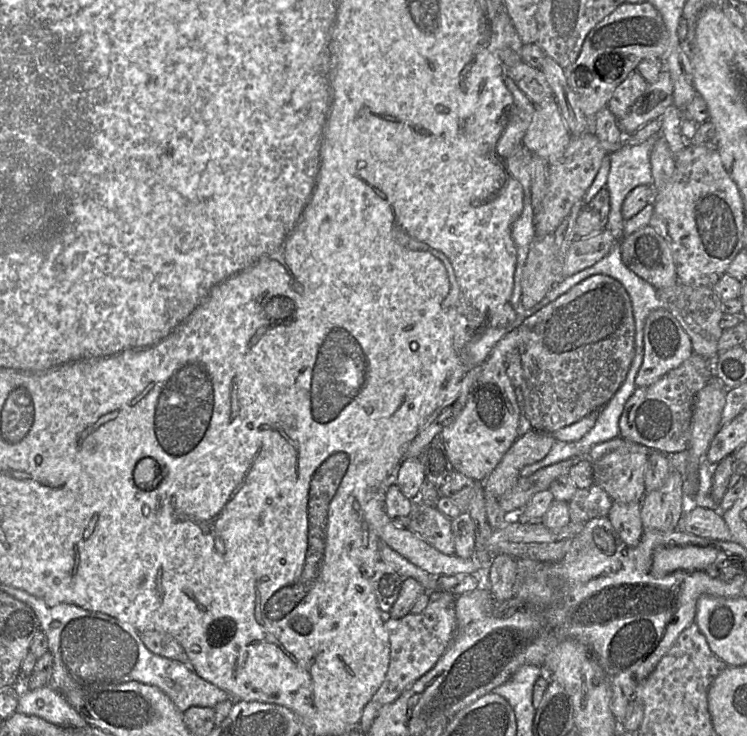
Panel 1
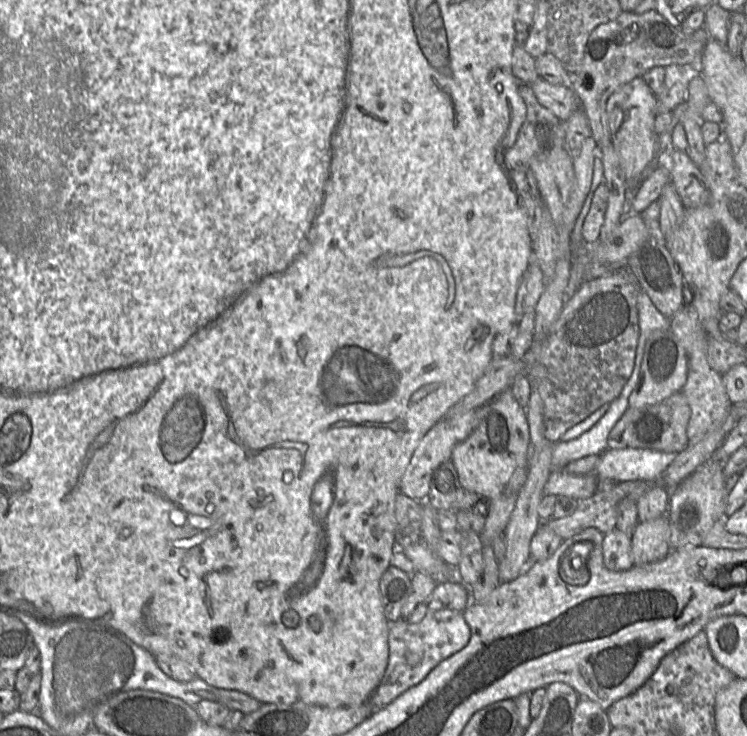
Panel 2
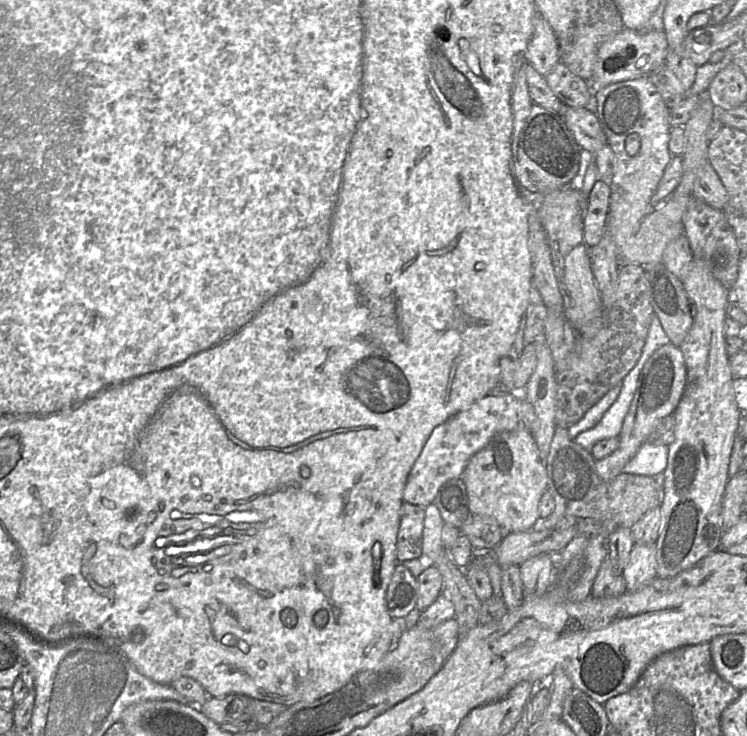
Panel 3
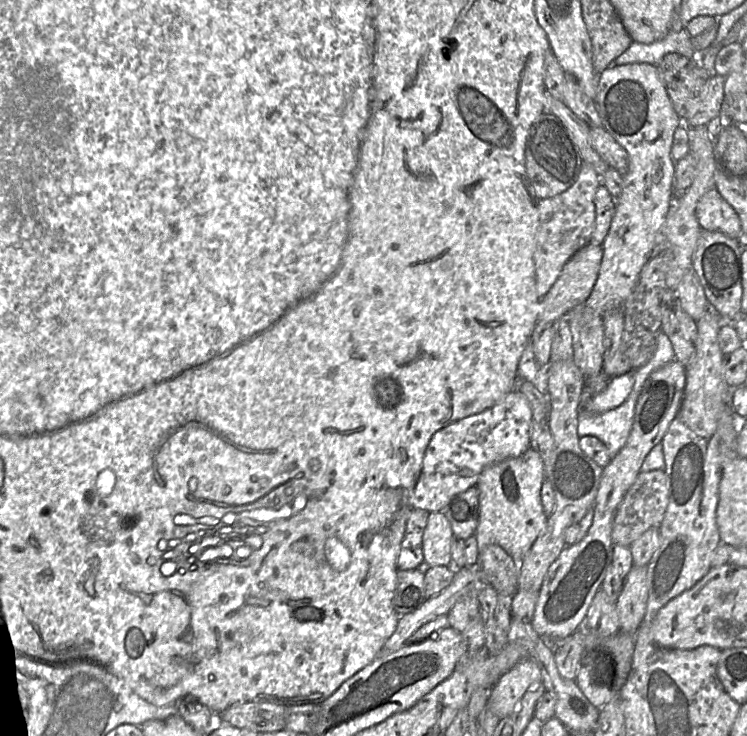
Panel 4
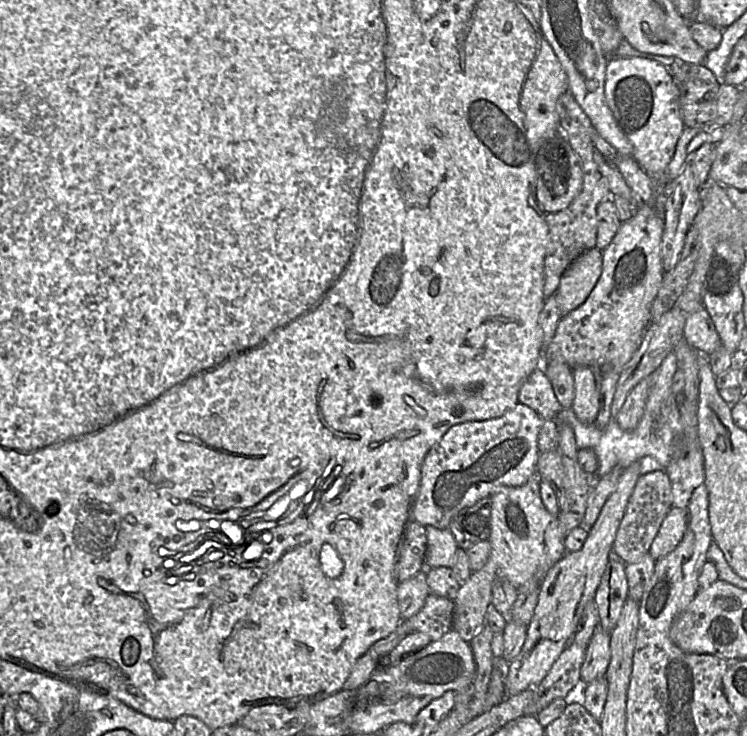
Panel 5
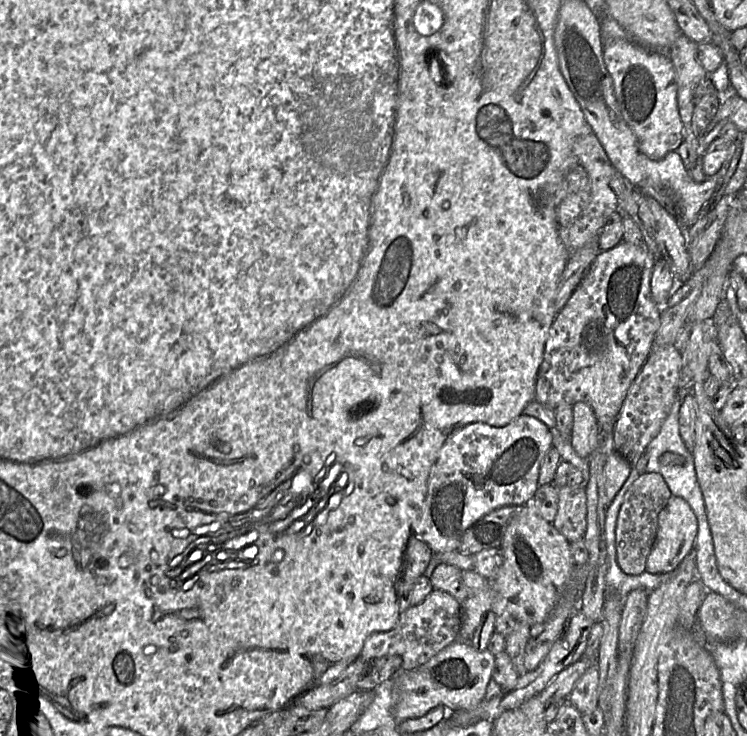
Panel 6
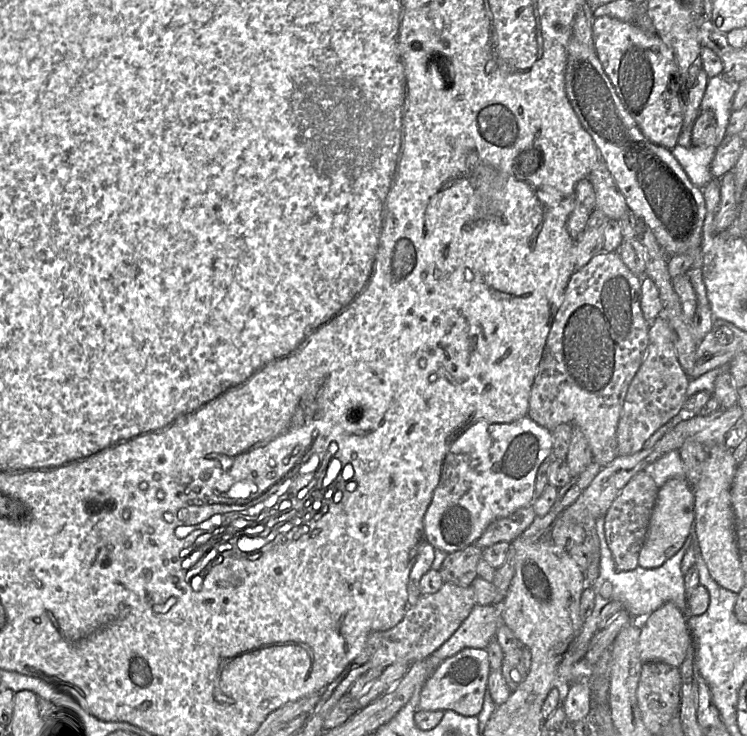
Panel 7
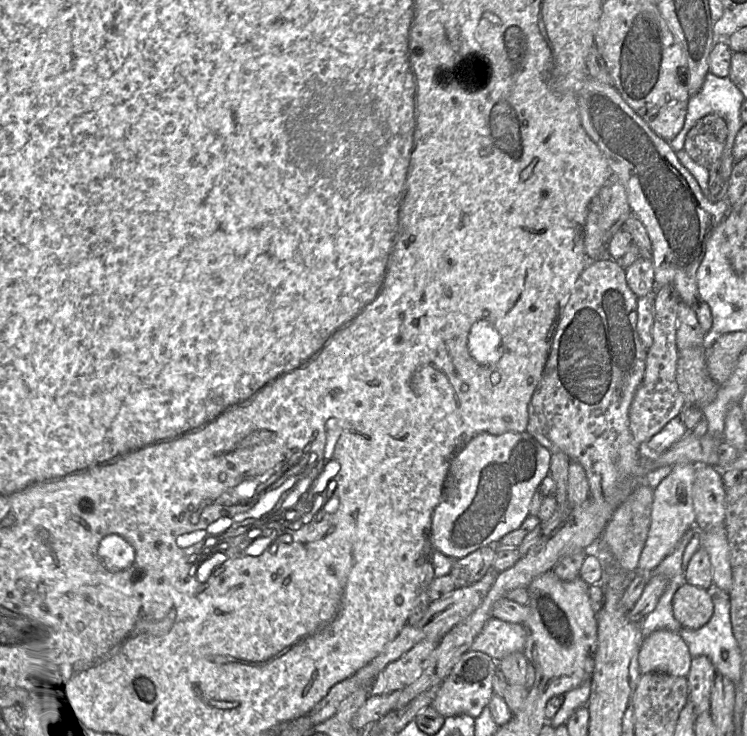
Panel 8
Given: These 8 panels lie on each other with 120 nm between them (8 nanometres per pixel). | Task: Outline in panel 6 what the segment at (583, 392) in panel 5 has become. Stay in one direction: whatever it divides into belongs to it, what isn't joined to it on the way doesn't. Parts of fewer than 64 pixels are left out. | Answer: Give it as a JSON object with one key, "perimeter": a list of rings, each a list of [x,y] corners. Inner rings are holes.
{"perimeter":[[[575,401],[572,407],[571,445],[579,457],[587,458],[598,446],[599,426],[595,414],[585,401]]]}

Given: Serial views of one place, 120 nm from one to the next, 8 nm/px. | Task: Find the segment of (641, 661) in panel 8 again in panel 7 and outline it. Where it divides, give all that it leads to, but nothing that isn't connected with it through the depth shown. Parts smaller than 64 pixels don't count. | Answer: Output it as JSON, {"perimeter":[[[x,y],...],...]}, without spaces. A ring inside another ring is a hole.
{"perimeter":[[[667,602],[643,620],[638,640],[642,663],[660,661],[679,668],[691,644],[686,618],[675,604]]]}

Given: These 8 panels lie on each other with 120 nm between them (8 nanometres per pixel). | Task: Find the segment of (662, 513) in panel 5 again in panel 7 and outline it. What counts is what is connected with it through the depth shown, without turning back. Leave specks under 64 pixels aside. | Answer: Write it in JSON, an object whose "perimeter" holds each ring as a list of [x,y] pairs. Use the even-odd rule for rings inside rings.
{"perimeter":[[[640,471],[624,486],[605,515],[605,538],[619,571],[631,571],[638,567],[639,554],[646,538],[658,490],[653,478],[646,471]]]}

